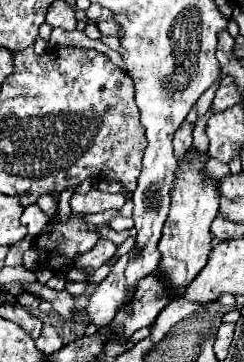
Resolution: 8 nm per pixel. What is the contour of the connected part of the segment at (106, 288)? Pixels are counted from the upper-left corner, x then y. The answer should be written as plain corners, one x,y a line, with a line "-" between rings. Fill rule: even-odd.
128,252
124,256
120,256
116,260
116,264
112,266
110,274
98,284
98,288
94,290
94,294
90,296
90,304
86,308
88,320
94,326
106,326
114,314
118,312
118,308
122,306
126,294
130,292
126,288
126,278
124,278
124,268
130,262
130,258
136,258
136,252

